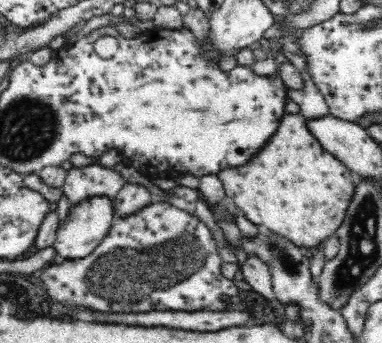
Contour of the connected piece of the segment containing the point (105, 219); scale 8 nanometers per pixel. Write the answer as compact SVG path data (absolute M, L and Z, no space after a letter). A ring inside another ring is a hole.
M90 198L90 200L84 200L80 204L74 205L74 208L69 210L64 225L58 229L56 240L52 244L55 251L53 262L86 258L92 254L102 238L108 234L110 226L116 219L112 208L112 198Z

